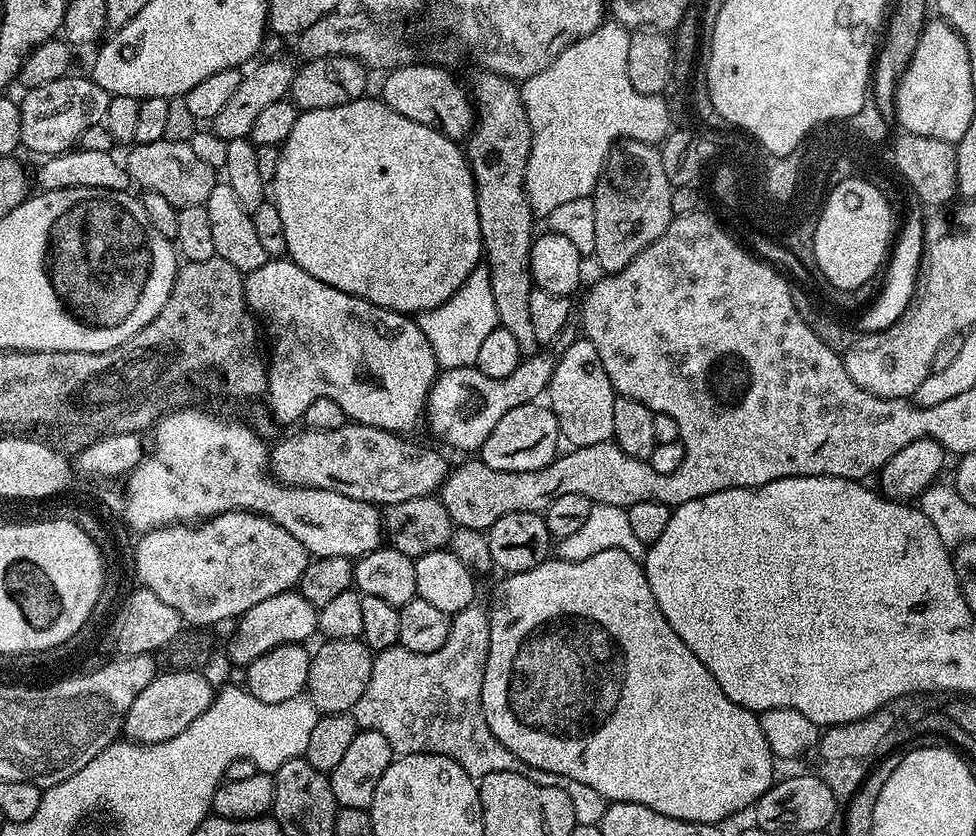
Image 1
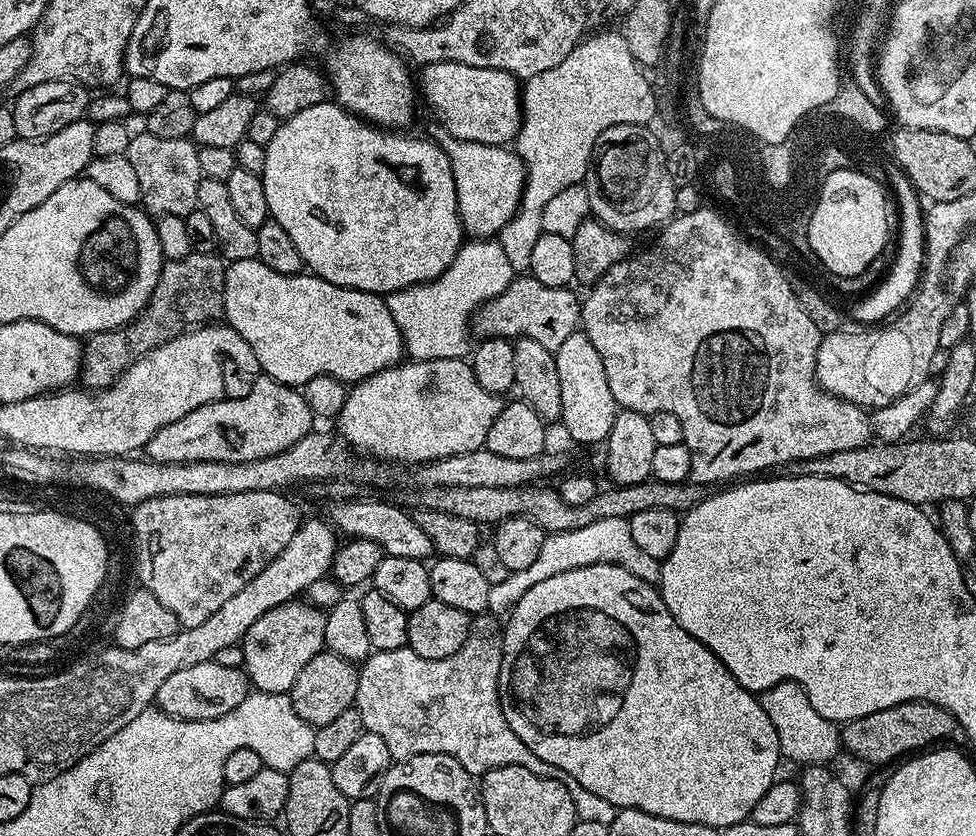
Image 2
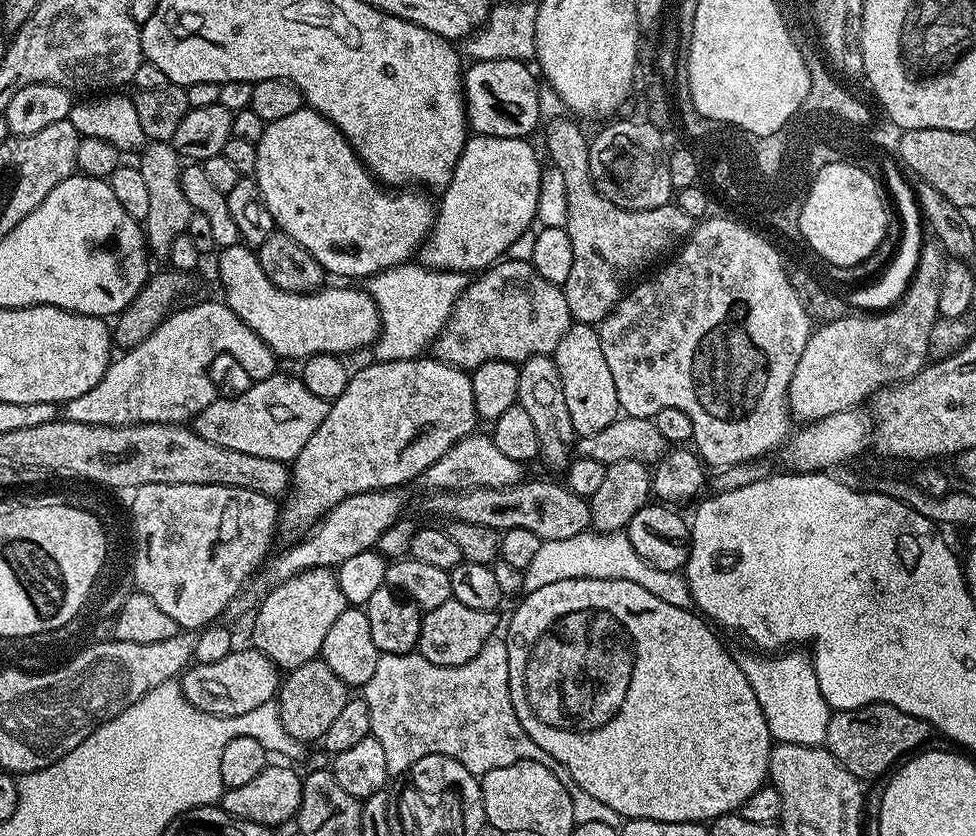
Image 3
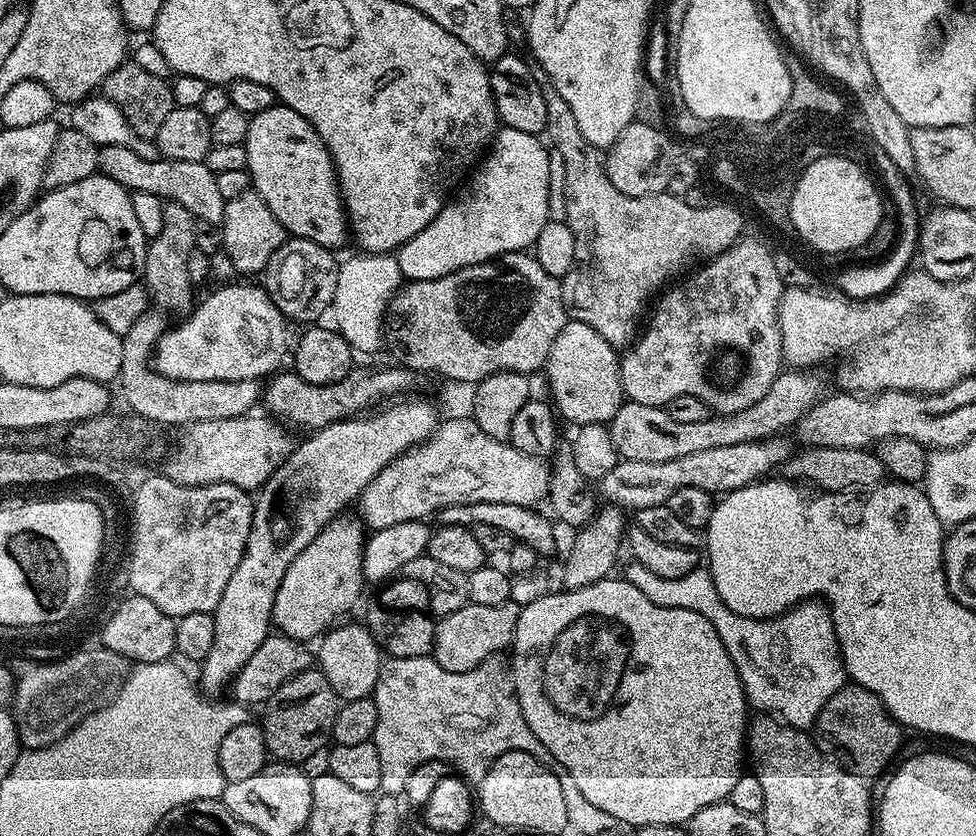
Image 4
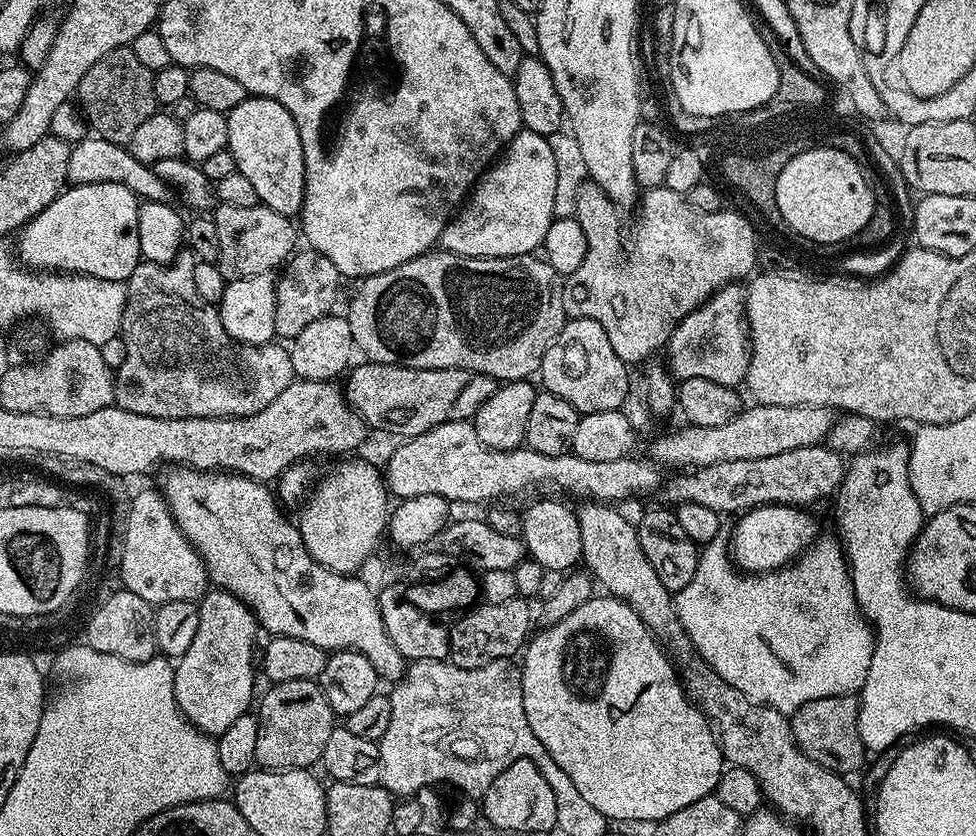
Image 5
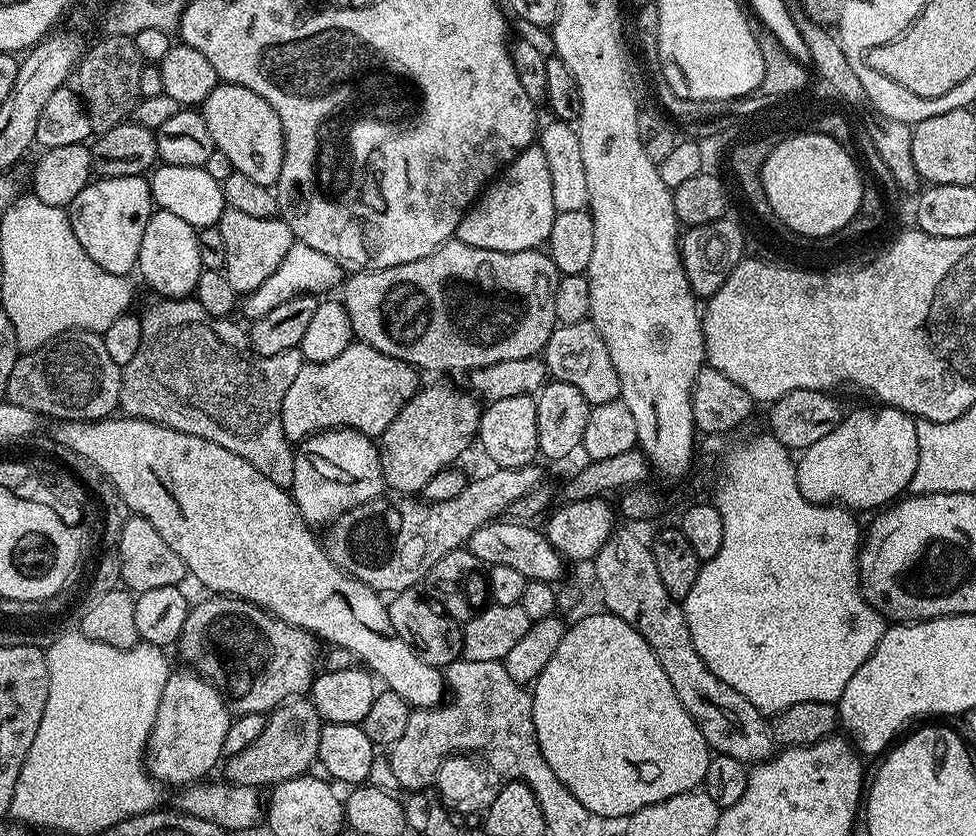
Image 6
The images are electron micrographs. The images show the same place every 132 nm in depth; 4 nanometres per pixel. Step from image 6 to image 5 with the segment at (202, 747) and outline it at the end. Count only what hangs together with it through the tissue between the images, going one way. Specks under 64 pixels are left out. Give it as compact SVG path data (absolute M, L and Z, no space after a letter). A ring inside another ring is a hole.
M208 590L205 591L204 595L200 597L198 601L200 613L198 614L198 630L195 631L194 640L190 644L190 648L186 650L174 664L174 698L176 704L180 708L180 711L188 717L190 723L198 729L200 732L205 732L208 736L218 738L226 729L229 728L239 716L245 715L249 711L248 708L253 707L254 696L252 700L252 651L255 650L256 644L252 639L255 638L256 632L258 633L258 625L256 622L256 616L253 614L251 609L247 608L246 605L239 600L234 594L223 590Z

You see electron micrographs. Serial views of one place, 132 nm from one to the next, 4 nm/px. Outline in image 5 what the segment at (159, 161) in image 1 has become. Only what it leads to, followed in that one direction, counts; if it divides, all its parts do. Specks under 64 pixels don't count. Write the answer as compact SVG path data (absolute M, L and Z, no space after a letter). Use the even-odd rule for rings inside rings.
M182 250L170 264L140 263L126 281L126 306L120 323L126 356L114 372L115 407L130 410L130 414L167 420L191 416L253 416L266 410L266 406L292 384L296 371L292 365L292 353L283 343L238 344L229 338L217 305L204 301L194 286L196 263L195 254Z

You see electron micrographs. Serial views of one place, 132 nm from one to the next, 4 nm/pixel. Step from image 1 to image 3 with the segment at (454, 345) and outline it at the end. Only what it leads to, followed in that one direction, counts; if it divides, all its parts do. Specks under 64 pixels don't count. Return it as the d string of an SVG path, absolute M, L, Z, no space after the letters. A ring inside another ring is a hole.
M419 262L388 268L367 281L366 291L376 304L380 315L380 334L376 338L375 359L414 360L429 351L452 313L456 299L470 282L463 272L440 272Z

